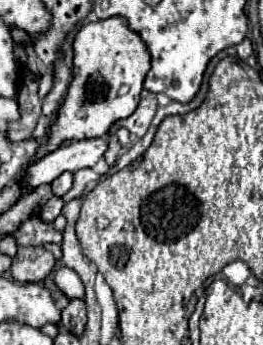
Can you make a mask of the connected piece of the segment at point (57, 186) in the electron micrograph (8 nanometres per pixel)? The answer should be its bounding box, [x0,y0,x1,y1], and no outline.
[51,172,73,196]

